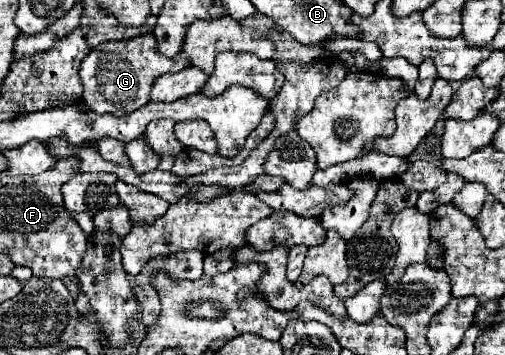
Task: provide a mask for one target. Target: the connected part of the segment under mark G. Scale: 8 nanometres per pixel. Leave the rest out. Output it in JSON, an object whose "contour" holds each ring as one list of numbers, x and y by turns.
{"contour":[[151,33,127,39,119,49,117,47,107,47,107,51,103,51,101,47,91,49,79,69,79,77,83,81,83,103,95,113,125,115,149,101,149,89,153,85,153,79,169,71,181,71,189,65,191,65,189,59,181,53,177,53,175,57,161,55,157,51,157,39]]}

